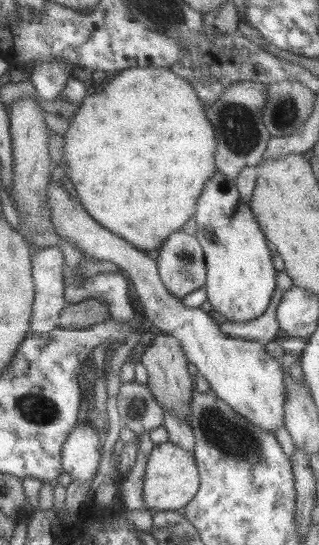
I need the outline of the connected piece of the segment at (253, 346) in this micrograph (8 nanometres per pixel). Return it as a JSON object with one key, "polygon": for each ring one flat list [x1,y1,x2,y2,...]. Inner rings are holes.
{"polygon":[[51,177,48,184,48,200,51,210,51,221,61,240,70,241,75,244,88,257,99,261,110,261,114,263,123,273,131,284,132,295,137,296,141,303,142,314,147,318,147,324,153,324,159,331,174,337,179,342,183,355,187,358,188,363,196,367,196,372,202,375,209,384,209,390,221,399,221,402,227,403,227,406,233,412,245,418,249,424,259,428,267,434,275,436,275,430,284,426,283,401,284,385,283,370,279,362,271,358,264,350,264,344,261,342,249,341,247,339,225,335,219,331,218,325,209,314,199,307,187,307,180,302,179,297,175,297,160,280,156,261,152,254,135,249,130,243,121,239,118,235,111,233,111,230,101,227,89,214,84,210,82,203,71,197,61,185,56,185]]}

